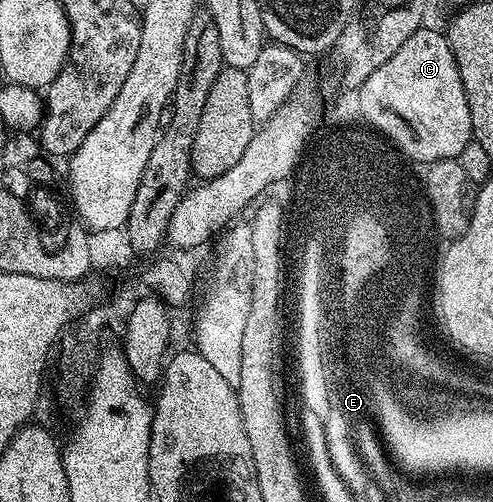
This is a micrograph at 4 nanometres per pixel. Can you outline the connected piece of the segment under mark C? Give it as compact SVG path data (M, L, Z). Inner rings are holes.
M423 25L419 30L413 32L409 39L397 49L397 53L394 53L393 57L385 61L380 68L373 70L368 79L357 88L357 100L362 104L362 115L366 126L372 131L378 131L404 160L410 161L412 159L415 163L423 163L422 165L430 165L442 159L458 159L461 149L465 149L465 145L473 142L469 101L465 97L465 85L461 85L461 73L457 73L457 61L453 57L453 49L442 30L430 31L427 27L427 25Z

